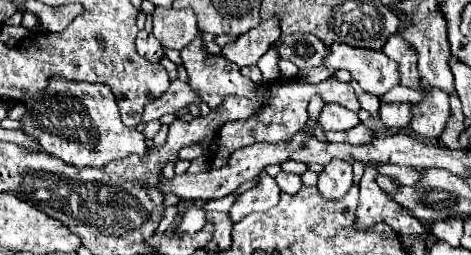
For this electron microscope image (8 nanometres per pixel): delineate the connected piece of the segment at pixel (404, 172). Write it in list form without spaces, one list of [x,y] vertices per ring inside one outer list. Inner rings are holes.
[[[374,164],[374,166],[378,168],[380,174],[390,176],[390,178],[398,180],[398,182],[404,184],[404,186],[414,186],[418,174],[422,174],[422,170],[414,170],[414,168],[410,168],[410,166],[390,166],[390,164],[386,164],[386,166]]]

